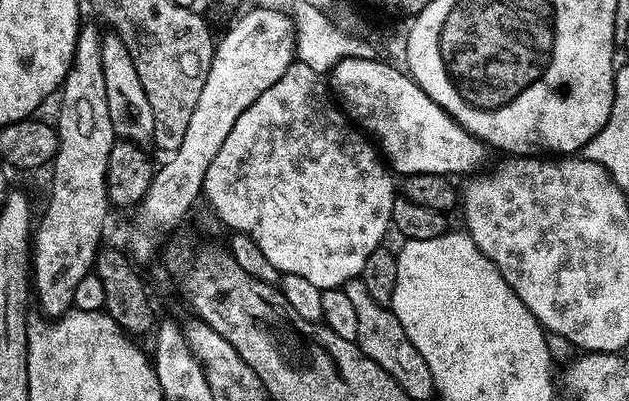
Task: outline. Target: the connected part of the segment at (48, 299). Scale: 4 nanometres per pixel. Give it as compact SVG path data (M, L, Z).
M80 26L79 36L77 37L77 45L75 46L75 56L71 62L71 68L66 77L63 78L61 88L61 96L63 95L63 104L59 107L59 123L57 122L57 130L59 133L59 148L55 154L54 163L50 164L51 171L51 196L47 199L47 212L43 216L38 216L37 226L33 231L33 254L31 257L31 282L33 284L33 303L37 308L38 314L46 317L48 320L54 321L66 315L68 311L74 308L74 294L77 291L77 285L86 275L92 274L95 265L95 256L99 254L99 248L104 242L103 226L107 223L107 211L109 212L109 204L107 201L107 170L109 169L109 153L113 149L113 145L117 142L117 136L113 129L113 121L109 121L109 105L105 101L105 71L101 69L101 49L103 48L103 35L95 27Z

